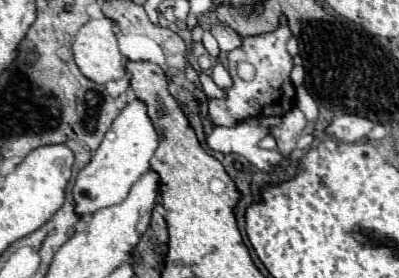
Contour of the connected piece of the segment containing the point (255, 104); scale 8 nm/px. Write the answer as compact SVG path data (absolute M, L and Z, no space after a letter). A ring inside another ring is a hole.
M281 21L281 29L277 29L277 33L247 37L247 39L243 39L241 49L235 49L229 53L229 73L233 77L233 87L227 89L227 99L209 99L207 101L209 117L215 125L229 127L229 125L237 125L237 123L245 121L247 117L267 117L267 115L281 117L289 109L293 109L295 89L289 79L289 73L293 69L293 59L285 49L289 37L291 37L291 31L285 25L285 21ZM241 61L247 61L257 69L255 79L249 83L239 79L239 75L237 75L237 65Z

